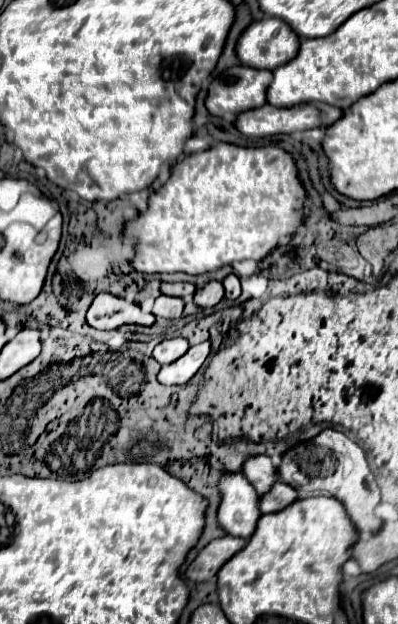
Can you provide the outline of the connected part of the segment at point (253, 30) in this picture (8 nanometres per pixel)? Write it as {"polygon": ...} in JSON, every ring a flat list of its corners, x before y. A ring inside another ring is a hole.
{"polygon":[[273,17,251,23,237,43,239,59,253,69,277,69,295,57,299,35,285,23]]}

